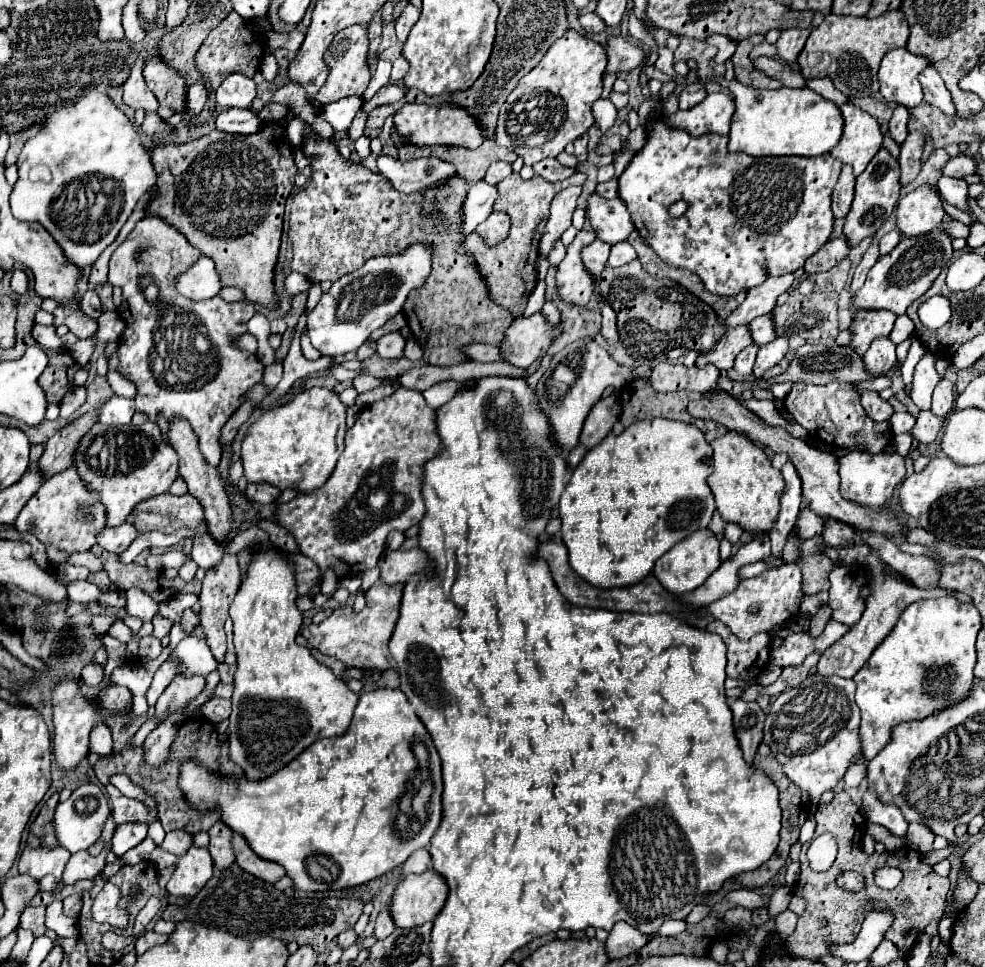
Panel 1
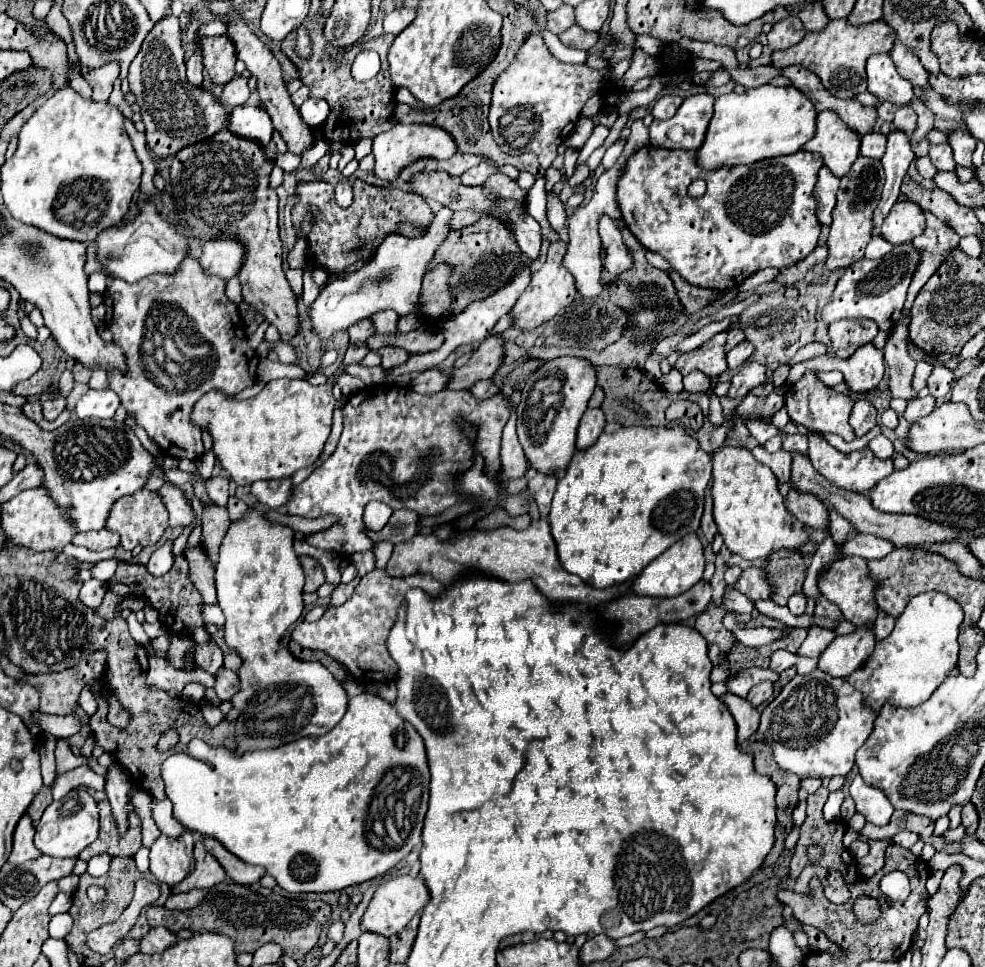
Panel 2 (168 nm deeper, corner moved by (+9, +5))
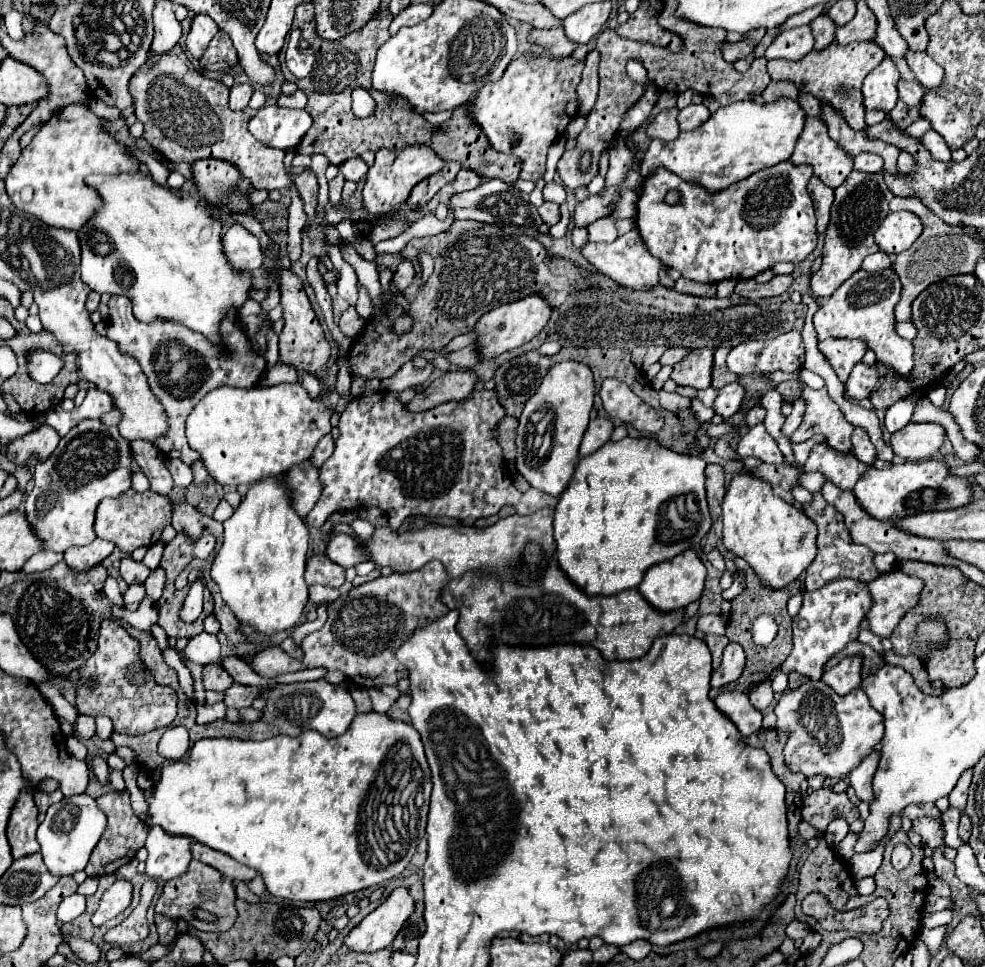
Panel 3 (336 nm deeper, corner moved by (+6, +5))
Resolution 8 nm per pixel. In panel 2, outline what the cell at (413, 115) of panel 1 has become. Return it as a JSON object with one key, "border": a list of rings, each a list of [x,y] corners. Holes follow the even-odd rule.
{"border":[[[394,123],[392,129],[388,129],[386,133],[378,135],[374,139],[374,147],[372,153],[376,157],[376,167],[374,173],[384,179],[384,181],[392,181],[398,177],[400,169],[406,167],[408,163],[412,163],[418,157],[436,157],[436,159],[450,159],[456,153],[456,141],[454,137],[438,127],[438,125],[422,125],[422,123],[412,123],[412,125],[404,125],[404,123]]]}

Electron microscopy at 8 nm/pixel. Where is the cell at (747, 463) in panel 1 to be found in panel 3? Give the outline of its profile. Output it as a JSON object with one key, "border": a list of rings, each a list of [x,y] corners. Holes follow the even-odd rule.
{"border":[[[745,471],[731,481],[723,499],[723,545],[753,567],[763,587],[783,589],[793,583],[815,559],[815,539],[817,525],[797,505],[775,497],[765,481]]]}

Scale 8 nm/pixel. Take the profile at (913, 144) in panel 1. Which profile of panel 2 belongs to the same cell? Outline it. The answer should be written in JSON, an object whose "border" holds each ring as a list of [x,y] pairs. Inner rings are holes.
{"border":[[[904,105],[896,111],[896,117],[892,121],[892,129],[902,131],[902,133],[906,133],[908,139],[912,139],[914,129],[916,129],[916,113],[912,111],[910,105]]]}

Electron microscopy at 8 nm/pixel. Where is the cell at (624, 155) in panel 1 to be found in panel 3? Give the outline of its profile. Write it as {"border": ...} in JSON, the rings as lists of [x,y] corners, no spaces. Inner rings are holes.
{"border":[[[689,105],[679,111],[679,129],[681,131],[697,129],[699,125],[703,125],[703,121],[707,121],[709,115],[711,113],[705,105]]]}

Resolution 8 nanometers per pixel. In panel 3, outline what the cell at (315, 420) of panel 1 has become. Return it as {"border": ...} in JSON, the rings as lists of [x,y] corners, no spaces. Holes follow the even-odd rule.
{"border":[[[299,383],[291,385],[273,385],[273,387],[253,387],[253,389],[237,389],[237,387],[219,387],[207,393],[197,407],[191,411],[187,419],[187,439],[191,449],[201,455],[203,467],[209,477],[221,485],[251,485],[269,475],[281,475],[291,469],[295,463],[311,457],[317,441],[331,433],[331,413],[329,403],[325,399],[311,399],[307,391]]]}

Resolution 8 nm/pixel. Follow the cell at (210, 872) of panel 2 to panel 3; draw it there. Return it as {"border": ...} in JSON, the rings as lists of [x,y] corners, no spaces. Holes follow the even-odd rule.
{"border":[[[191,861],[187,873],[183,873],[181,877],[175,877],[171,881],[167,881],[165,889],[163,889],[163,895],[159,897],[157,905],[155,905],[155,913],[159,915],[165,915],[169,919],[185,919],[189,923],[189,927],[193,929],[199,929],[199,931],[217,931],[217,933],[223,933],[223,931],[229,931],[237,919],[237,909],[235,909],[235,885],[231,879],[223,877],[217,869],[211,869],[199,861]],[[195,907],[201,907],[201,909],[207,909],[217,917],[215,923],[203,923],[203,921],[197,921],[191,911]]]}

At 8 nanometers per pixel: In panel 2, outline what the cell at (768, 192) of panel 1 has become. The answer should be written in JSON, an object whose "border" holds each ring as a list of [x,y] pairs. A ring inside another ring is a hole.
{"border":[[[646,145],[628,157],[624,173],[618,179],[616,201],[622,219],[634,237],[646,249],[660,253],[686,281],[704,289],[730,291],[762,269],[782,269],[804,259],[816,247],[820,221],[816,219],[816,199],[812,191],[820,167],[820,153],[796,151],[784,157],[762,159],[752,165],[704,169],[696,163],[696,151]],[[694,179],[704,179],[708,185],[706,193],[698,199],[688,197],[686,193]]]}

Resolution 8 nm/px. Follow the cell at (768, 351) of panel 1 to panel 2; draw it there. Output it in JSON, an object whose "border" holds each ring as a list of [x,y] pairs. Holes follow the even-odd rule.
{"border":[[[746,363],[746,367],[740,367],[738,373],[732,377],[728,397],[744,397],[756,385],[764,383],[764,379],[766,379],[766,367],[762,367],[760,363]]]}

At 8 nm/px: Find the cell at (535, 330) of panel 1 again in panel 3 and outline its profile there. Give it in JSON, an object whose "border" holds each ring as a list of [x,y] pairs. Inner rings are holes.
{"border":[[[449,371],[441,379],[433,381],[423,393],[415,395],[405,407],[411,413],[419,413],[419,411],[429,411],[447,401],[463,401],[473,391],[475,381],[477,381],[475,373]]]}

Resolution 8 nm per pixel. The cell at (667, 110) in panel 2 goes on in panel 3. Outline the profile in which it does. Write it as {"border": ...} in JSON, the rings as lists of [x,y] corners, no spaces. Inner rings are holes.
{"border":[[[665,109],[661,111],[655,121],[647,127],[647,137],[649,139],[661,139],[661,141],[673,141],[679,135],[679,125],[677,125],[677,113],[679,109]]]}

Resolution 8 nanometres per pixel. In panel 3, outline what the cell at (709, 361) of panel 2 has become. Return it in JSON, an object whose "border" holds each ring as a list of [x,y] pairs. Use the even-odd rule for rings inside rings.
{"border":[[[699,349],[687,353],[671,373],[671,379],[677,385],[687,385],[693,389],[707,389],[711,385],[713,369],[713,349]]]}

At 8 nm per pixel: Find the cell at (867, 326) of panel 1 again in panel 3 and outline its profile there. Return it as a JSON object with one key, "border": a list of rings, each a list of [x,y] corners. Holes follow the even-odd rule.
{"border":[[[843,339],[821,341],[817,347],[843,383],[847,381],[851,369],[861,361],[861,357],[867,351],[863,349],[863,341],[843,341]]]}

